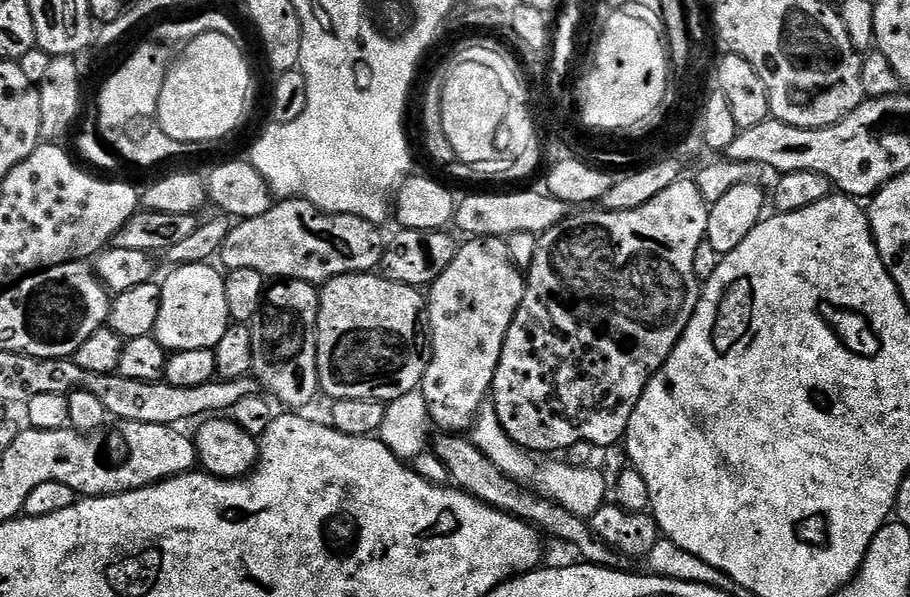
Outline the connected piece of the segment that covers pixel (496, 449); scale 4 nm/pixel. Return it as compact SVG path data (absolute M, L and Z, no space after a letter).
M481 411L476 417L475 424L470 428L470 439L480 448L482 454L490 458L507 476L583 518L593 516L609 499L610 485L599 467L577 468L575 464L563 459L560 461L560 458L541 458L525 448L520 448L500 425L499 415L495 411L488 411Z

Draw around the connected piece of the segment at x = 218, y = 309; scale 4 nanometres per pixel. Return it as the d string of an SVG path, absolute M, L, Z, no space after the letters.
M211 263L182 264L162 280L162 310L156 323L155 338L163 348L173 353L186 350L213 350L222 342L232 320L232 307L228 305L226 279L219 267Z

